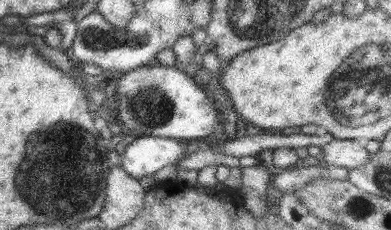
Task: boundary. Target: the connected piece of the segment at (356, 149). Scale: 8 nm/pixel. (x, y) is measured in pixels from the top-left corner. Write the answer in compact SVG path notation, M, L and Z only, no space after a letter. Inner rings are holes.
M331 139L320 147L321 159L328 165L346 168L348 171L369 162L370 154L355 140Z

